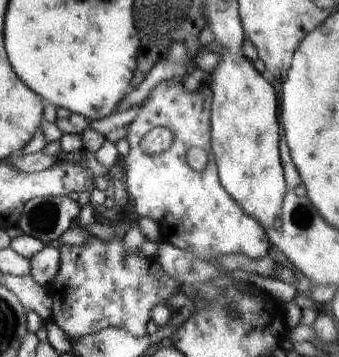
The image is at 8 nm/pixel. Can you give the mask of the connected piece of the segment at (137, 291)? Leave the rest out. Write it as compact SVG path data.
M124 221L114 224L116 236L110 241L91 235L85 247L58 245L60 268L47 289L53 300L51 321L68 340L110 327L142 338L148 334L146 323L151 320L151 308L156 304L166 305L169 296L181 292L181 284L168 276L154 258L140 258L137 251L122 249L121 238L130 227L131 224Z

